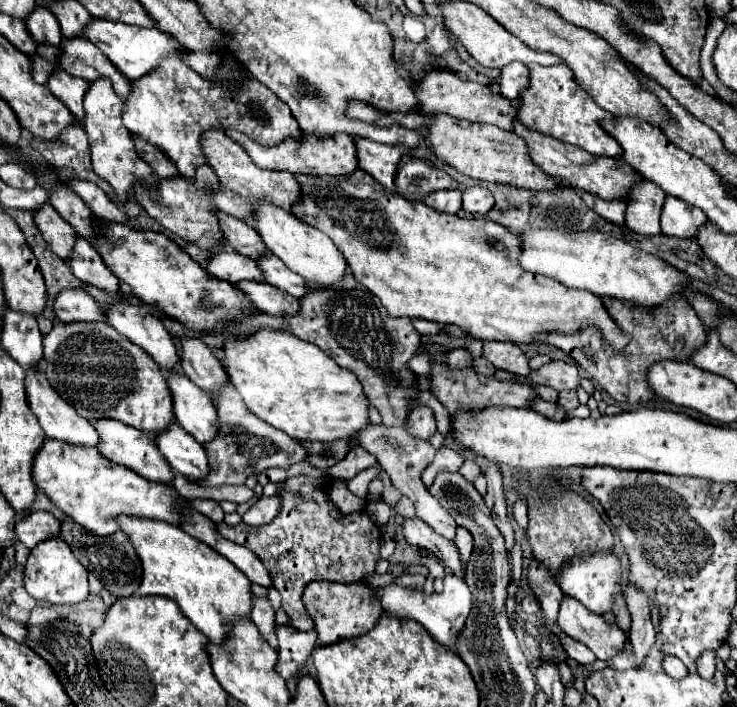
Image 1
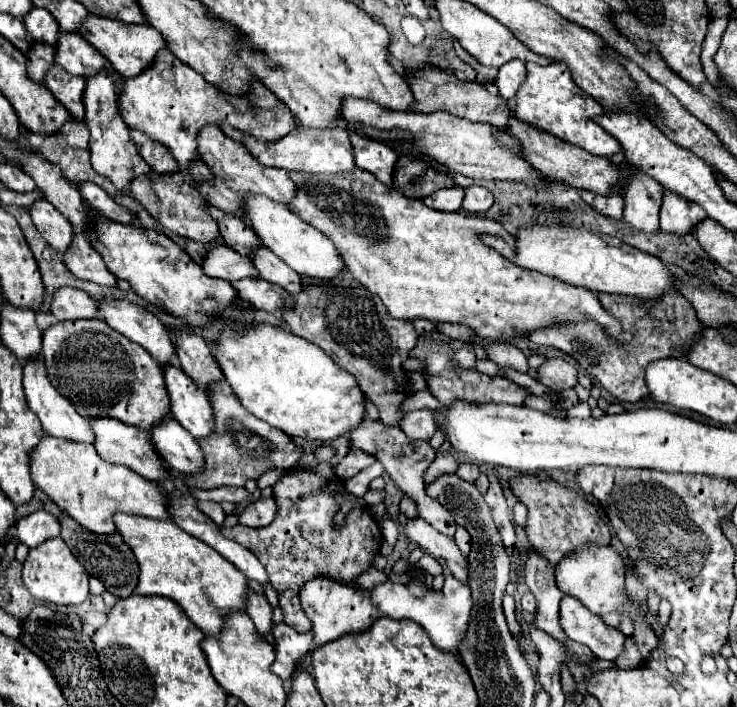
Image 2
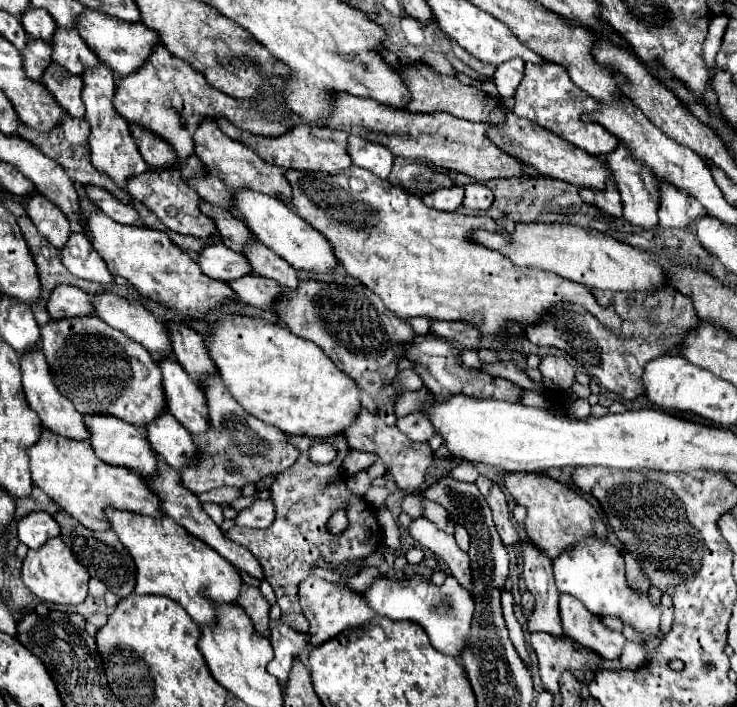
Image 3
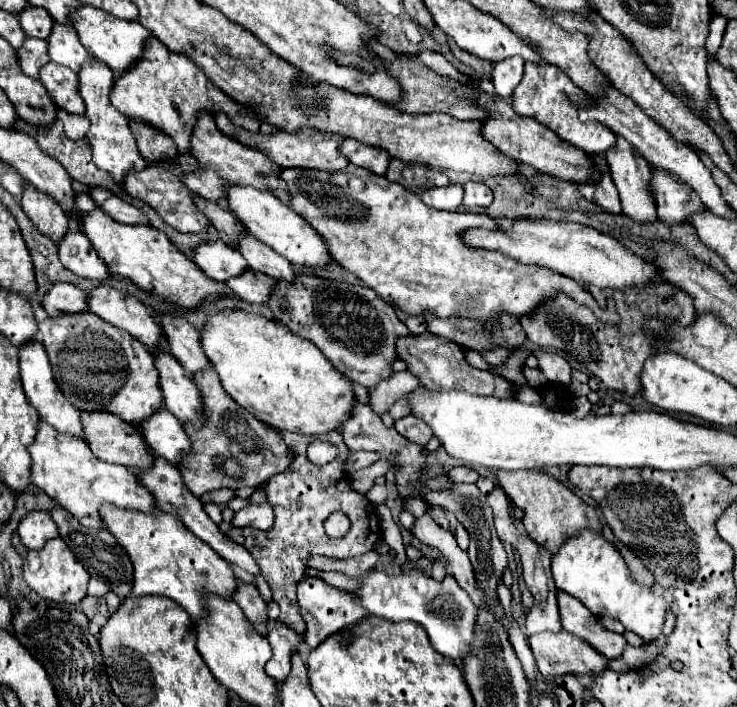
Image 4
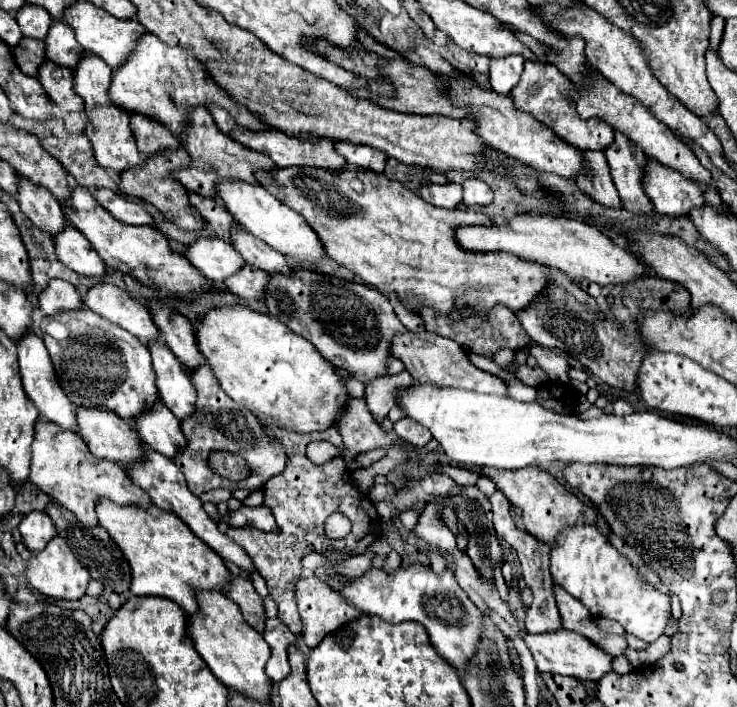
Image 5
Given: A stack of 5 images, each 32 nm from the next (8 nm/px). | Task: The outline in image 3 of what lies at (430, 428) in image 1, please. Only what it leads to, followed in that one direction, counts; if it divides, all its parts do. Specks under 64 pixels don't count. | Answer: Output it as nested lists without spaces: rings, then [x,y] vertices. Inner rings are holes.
[[[412,412],[404,418],[398,418],[396,428],[414,442],[428,442],[434,436],[432,424],[428,424],[428,418],[420,412]]]

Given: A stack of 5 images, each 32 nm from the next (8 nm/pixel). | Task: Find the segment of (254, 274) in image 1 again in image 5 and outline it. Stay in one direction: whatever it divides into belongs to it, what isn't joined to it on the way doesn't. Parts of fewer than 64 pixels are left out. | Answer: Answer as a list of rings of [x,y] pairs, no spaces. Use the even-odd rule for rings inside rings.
[[[196,238],[184,248],[184,256],[192,260],[192,266],[212,284],[224,282],[244,264],[244,258],[220,238]]]

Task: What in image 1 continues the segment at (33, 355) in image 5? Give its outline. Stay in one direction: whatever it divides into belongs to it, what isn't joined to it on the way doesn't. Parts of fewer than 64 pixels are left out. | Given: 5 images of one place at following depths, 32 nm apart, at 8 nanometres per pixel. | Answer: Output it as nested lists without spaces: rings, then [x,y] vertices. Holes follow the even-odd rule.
[[[40,366],[36,368],[28,368],[26,370],[26,378],[24,378],[24,386],[26,386],[26,398],[28,398],[28,406],[30,410],[36,414],[36,418],[40,420],[40,426],[44,428],[48,438],[56,438],[68,444],[84,444],[84,446],[96,446],[98,444],[98,434],[94,430],[94,426],[84,420],[46,380],[44,372]]]

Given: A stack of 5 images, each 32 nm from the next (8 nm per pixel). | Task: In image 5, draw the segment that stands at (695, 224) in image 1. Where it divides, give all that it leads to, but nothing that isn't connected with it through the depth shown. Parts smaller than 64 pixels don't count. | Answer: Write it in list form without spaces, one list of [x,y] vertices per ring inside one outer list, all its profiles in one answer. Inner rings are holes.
[[[646,158],[646,176],[642,178],[642,188],[656,212],[668,214],[672,218],[684,216],[692,208],[704,204],[696,184],[688,184],[680,172],[672,172],[672,168],[656,164],[656,160]]]

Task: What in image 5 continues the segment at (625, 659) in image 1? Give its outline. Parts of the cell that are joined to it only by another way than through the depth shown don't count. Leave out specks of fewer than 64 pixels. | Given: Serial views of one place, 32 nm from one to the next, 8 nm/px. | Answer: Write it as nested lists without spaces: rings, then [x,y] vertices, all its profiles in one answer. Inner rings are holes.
[[[662,635],[658,640],[650,644],[646,650],[626,650],[626,656],[630,658],[632,664],[652,664],[656,660],[663,657],[671,647],[671,638],[667,635]]]

